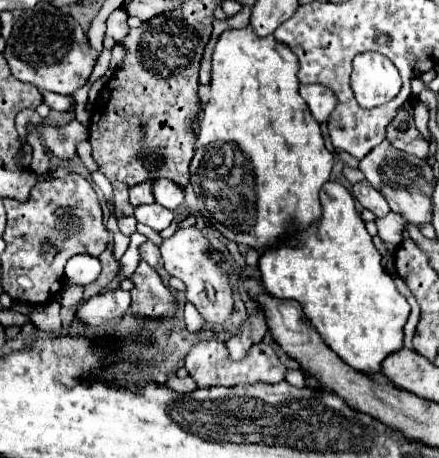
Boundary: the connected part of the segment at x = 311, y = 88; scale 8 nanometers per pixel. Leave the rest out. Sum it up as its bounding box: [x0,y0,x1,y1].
[299,84,335,124]

